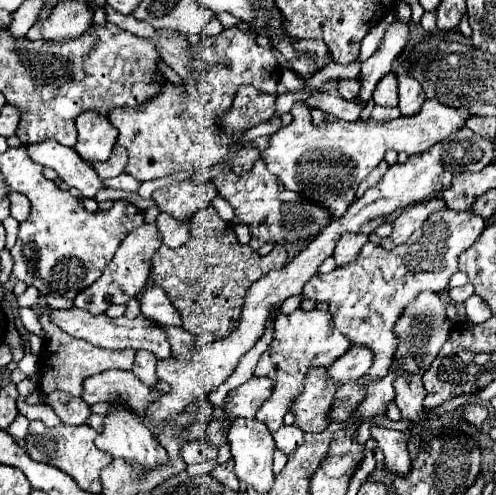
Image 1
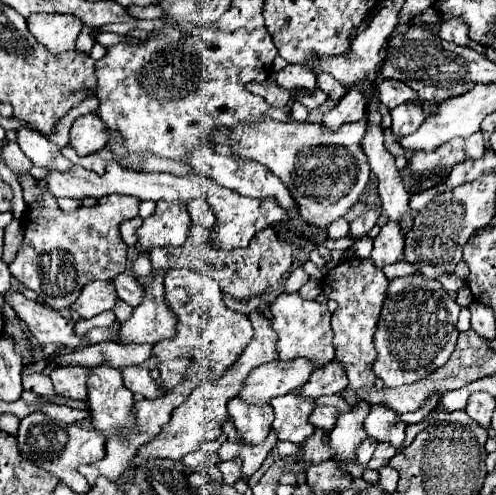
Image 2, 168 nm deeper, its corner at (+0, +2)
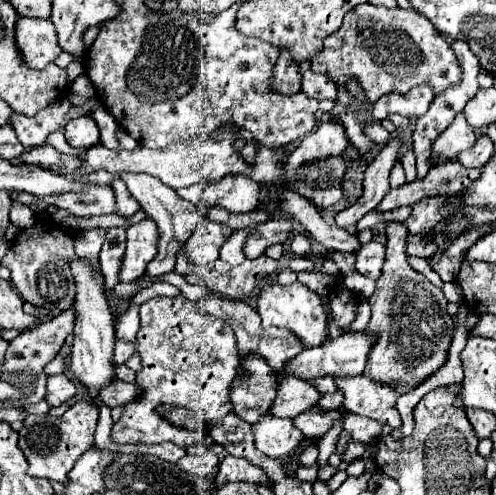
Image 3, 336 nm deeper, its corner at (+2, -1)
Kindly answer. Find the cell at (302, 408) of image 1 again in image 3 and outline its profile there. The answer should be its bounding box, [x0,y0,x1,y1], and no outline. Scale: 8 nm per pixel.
[252,414,304,458]

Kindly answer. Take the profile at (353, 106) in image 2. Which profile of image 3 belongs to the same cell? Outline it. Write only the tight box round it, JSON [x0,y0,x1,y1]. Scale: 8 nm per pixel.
[288,120,348,176]

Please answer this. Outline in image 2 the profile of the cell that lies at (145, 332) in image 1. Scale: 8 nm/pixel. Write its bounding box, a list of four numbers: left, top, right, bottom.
[4,289,86,347]

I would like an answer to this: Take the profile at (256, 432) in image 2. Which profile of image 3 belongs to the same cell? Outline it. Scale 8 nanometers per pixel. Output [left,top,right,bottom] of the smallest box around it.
[230,358,276,424]

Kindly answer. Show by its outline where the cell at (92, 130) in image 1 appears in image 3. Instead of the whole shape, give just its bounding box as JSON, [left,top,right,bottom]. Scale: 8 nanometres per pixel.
[64,116,100,150]

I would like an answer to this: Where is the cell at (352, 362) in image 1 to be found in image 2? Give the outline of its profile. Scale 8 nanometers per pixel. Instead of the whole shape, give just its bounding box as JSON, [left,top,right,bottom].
[300,363,348,399]

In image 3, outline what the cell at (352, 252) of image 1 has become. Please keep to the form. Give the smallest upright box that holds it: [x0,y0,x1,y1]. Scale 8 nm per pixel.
[374,160,480,212]

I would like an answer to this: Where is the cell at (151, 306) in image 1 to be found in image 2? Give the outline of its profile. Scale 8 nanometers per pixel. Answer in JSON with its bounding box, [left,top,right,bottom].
[116,273,144,307]

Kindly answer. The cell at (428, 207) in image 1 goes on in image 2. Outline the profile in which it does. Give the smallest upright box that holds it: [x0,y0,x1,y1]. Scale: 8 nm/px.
[372,223,404,267]

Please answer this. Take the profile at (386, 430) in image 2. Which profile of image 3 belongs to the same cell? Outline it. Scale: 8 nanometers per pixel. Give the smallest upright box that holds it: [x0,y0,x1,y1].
[336,376,402,430]

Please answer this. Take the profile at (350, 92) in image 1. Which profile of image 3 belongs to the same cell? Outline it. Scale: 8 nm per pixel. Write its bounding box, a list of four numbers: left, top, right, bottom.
[302,72,338,102]

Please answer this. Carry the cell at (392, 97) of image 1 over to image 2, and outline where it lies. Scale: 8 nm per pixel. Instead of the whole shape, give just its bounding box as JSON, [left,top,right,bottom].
[378,79,422,109]

